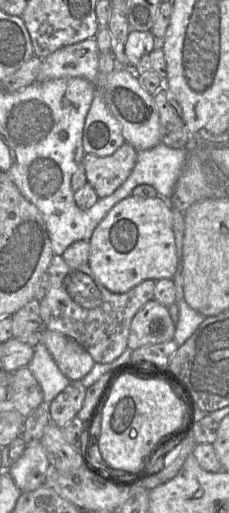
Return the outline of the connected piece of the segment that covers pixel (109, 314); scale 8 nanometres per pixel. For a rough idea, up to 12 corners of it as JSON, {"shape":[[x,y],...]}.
{"shape":[[54,255],[39,301],[48,330],[109,364],[128,348],[155,280],[107,290]]}

